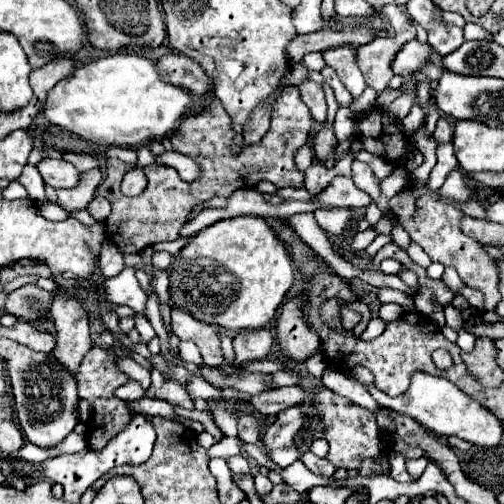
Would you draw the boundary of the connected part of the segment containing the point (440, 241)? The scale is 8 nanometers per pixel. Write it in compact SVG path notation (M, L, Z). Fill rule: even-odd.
M455 168L453 172L449 172L449 176L445 178L445 184L439 190L431 190L427 182L405 186L399 194L391 198L389 212L405 228L411 240L417 242L427 252L427 256L433 262L441 262L443 266L455 266L461 280L467 286L479 288L487 296L485 310L495 310L497 302L501 300L497 262L483 250L483 246L475 238L463 234L459 228L459 222L465 214L461 214L457 204L467 200L473 200L473 192L467 188L461 170Z

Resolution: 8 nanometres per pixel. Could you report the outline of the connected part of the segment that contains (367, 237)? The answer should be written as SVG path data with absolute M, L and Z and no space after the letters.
M369 228L367 232L359 232L359 234L355 234L355 236L353 236L353 242L349 244L349 252L355 254L355 256L359 256L359 254L361 254L361 252L375 240L375 236L377 236L377 234L375 234L373 228Z

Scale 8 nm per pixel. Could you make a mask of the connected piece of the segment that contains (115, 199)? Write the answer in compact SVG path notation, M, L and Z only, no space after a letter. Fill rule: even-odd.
M287 86L273 102L269 132L263 136L259 144L246 146L243 144L243 138L231 130L231 118L221 106L221 102L213 98L211 106L205 112L185 118L171 136L173 148L177 152L191 156L201 164L199 180L183 182L175 168L151 164L145 168L147 188L143 190L143 194L137 198L127 198L119 186L129 166L125 166L121 160L115 158L107 160L107 178L97 188L97 194L107 198L113 206L109 218L105 220L109 240L121 252L141 252L143 248L153 246L157 242L175 240L179 236L181 226L187 222L191 208L207 202L215 194L229 198L231 192L235 192L237 188L253 188L259 180L269 180L279 188L283 186L301 188L303 172L295 168L293 158L295 152L309 142L311 126L313 126L313 118L309 108L301 102L299 90L295 86ZM233 146L241 147L239 154L231 152Z

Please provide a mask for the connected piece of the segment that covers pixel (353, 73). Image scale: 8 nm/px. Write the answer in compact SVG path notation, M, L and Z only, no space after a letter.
M333 48L323 52L325 64L331 66L343 86L351 92L353 98L359 98L365 90L365 76L357 66L357 50L353 48Z

